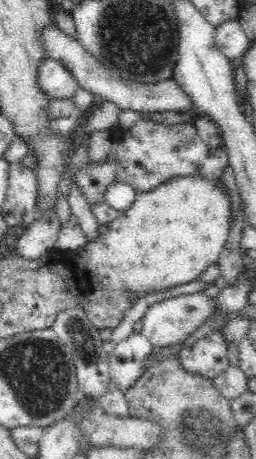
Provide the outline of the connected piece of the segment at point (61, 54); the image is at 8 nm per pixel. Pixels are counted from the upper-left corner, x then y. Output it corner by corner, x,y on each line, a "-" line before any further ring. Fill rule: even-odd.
53,21
40,29
40,37
42,37
40,40
44,45
46,57
63,63
69,73
72,73
79,87
94,93
99,100
113,102
119,109
131,109
131,111
143,113
154,111
186,112
193,107
193,102
189,100
189,94
181,89
175,78
171,77
155,83
139,83
121,78
116,75
115,70
106,68
96,57
85,51
77,39
63,33

